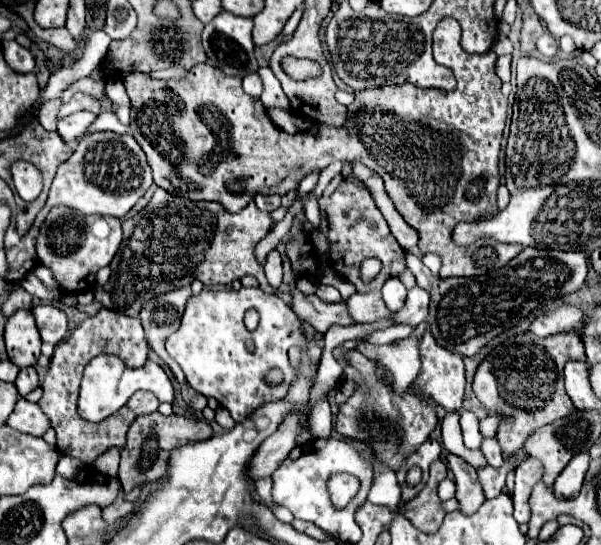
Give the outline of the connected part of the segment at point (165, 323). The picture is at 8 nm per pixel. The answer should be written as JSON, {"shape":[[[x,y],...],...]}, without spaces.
{"shape":[[[177,288],[167,294],[161,294],[159,298],[153,298],[151,302],[143,304],[143,310],[139,312],[149,348],[171,366],[171,356],[165,352],[165,338],[173,334],[179,328],[185,302],[191,296],[191,288]]]}

